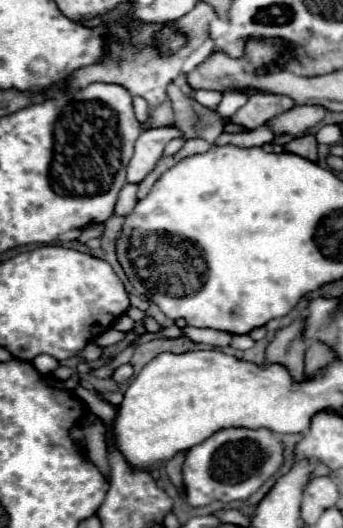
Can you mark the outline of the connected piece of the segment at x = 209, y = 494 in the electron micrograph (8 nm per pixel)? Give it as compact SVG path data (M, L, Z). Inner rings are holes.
M223 428L201 444L187 450L183 462L183 484L191 506L205 506L213 500L247 500L283 466L285 446L267 428Z

